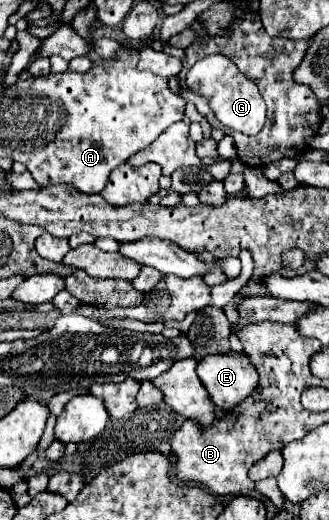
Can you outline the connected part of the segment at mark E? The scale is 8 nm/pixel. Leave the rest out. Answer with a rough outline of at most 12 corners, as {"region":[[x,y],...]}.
{"region":[[245,351],[199,361],[211,401],[229,411],[257,387]]}

